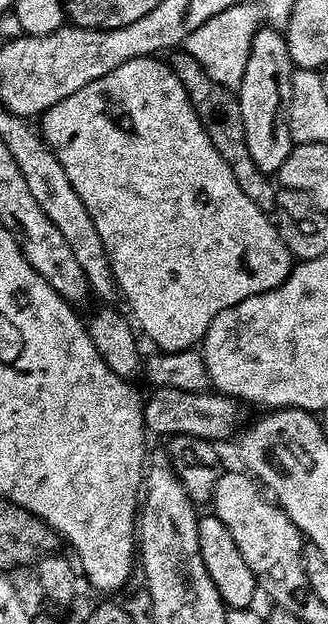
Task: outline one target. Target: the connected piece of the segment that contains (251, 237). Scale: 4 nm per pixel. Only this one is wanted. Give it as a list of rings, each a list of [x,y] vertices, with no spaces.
[[[152,56],[120,63],[116,71],[108,71],[108,75],[80,87],[80,91],[68,95],[68,99],[60,99],[60,103],[41,114],[41,121],[40,132],[46,144],[56,155],[56,159],[60,159],[60,167],[64,167],[64,172],[68,174],[68,183],[76,187],[76,195],[84,199],[84,207],[88,207],[88,215],[92,215],[92,223],[96,223],[96,232],[100,234],[114,272],[114,284],[118,287],[121,300],[126,300],[125,308],[133,324],[140,330],[143,338],[146,336],[148,340],[155,341],[161,352],[179,353],[181,349],[195,348],[205,337],[212,319],[220,315],[220,311],[257,293],[272,291],[288,279],[292,258],[288,247],[280,239],[278,228],[268,216],[267,210],[256,207],[256,203],[252,203],[252,199],[248,199],[248,195],[240,191],[240,186],[232,175],[232,167],[228,167],[228,163],[220,159],[220,151],[212,147],[212,139],[208,139],[208,131],[204,131],[194,104],[188,99],[180,79],[176,79],[165,60]]]

